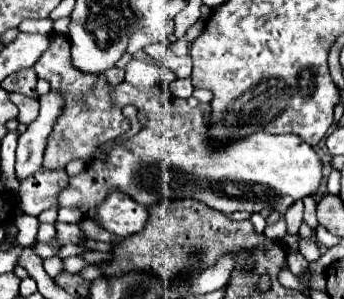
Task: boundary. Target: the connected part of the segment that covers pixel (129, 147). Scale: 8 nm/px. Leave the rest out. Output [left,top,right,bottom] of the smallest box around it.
[61,81,323,219]

